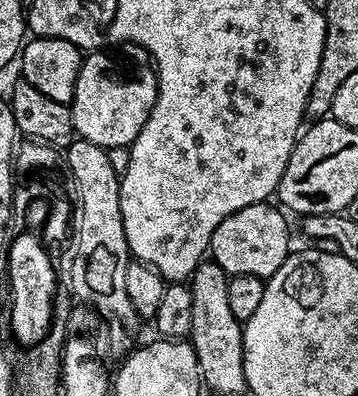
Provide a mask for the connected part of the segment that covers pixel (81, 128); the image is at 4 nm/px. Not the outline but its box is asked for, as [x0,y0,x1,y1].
[72,50,158,150]

